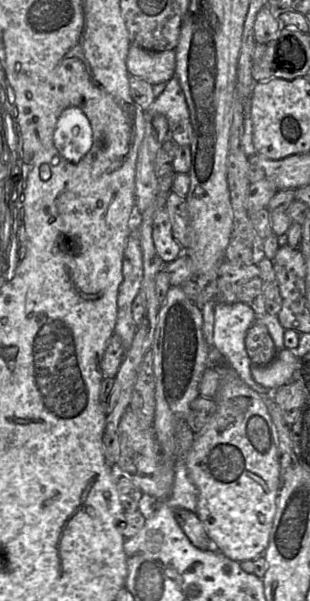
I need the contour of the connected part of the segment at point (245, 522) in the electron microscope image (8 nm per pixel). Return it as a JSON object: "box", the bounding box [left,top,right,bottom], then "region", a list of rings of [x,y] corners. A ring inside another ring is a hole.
{"box":[186,362,281,562],"region":[[[221,362],[220,364],[216,365],[216,370],[220,376],[220,383],[214,397],[214,400],[217,404],[217,410],[212,419],[203,427],[203,429],[199,433],[194,434],[194,442],[186,457],[186,466],[188,475],[198,490],[198,503],[196,513],[203,523],[209,538],[212,540],[212,545],[214,548],[231,560],[237,562],[246,560],[253,561],[256,558],[262,556],[268,547],[270,533],[277,510],[278,494],[281,488],[278,433],[269,414],[267,405],[262,399],[261,395],[250,388],[240,378],[236,370],[233,369],[229,364]]]}

